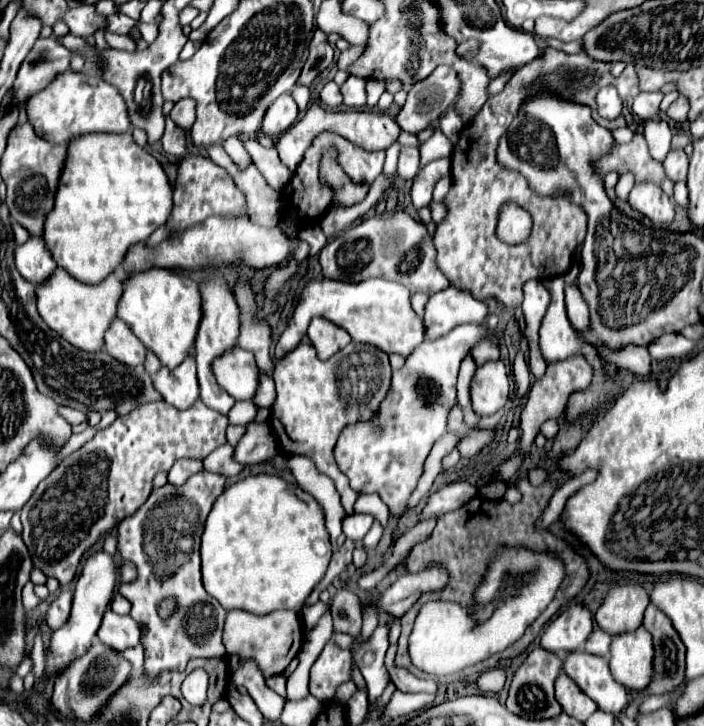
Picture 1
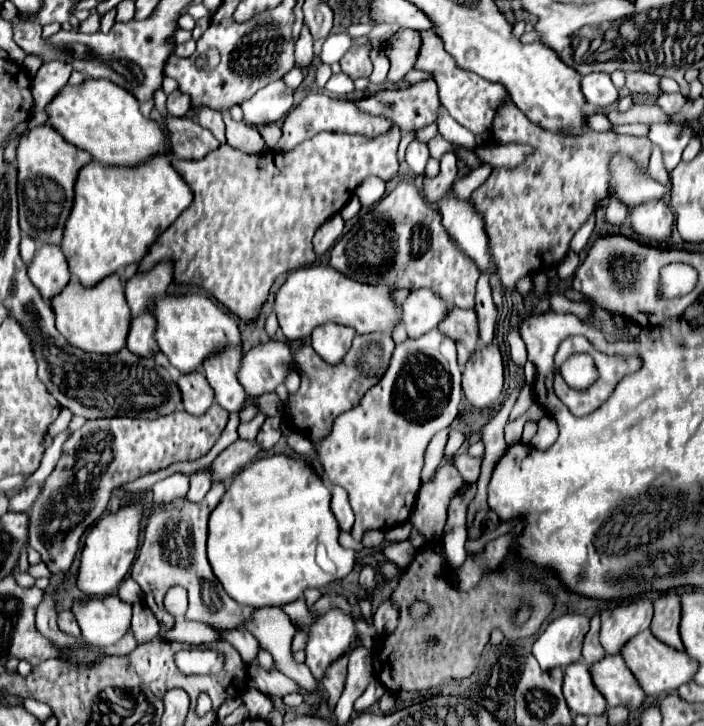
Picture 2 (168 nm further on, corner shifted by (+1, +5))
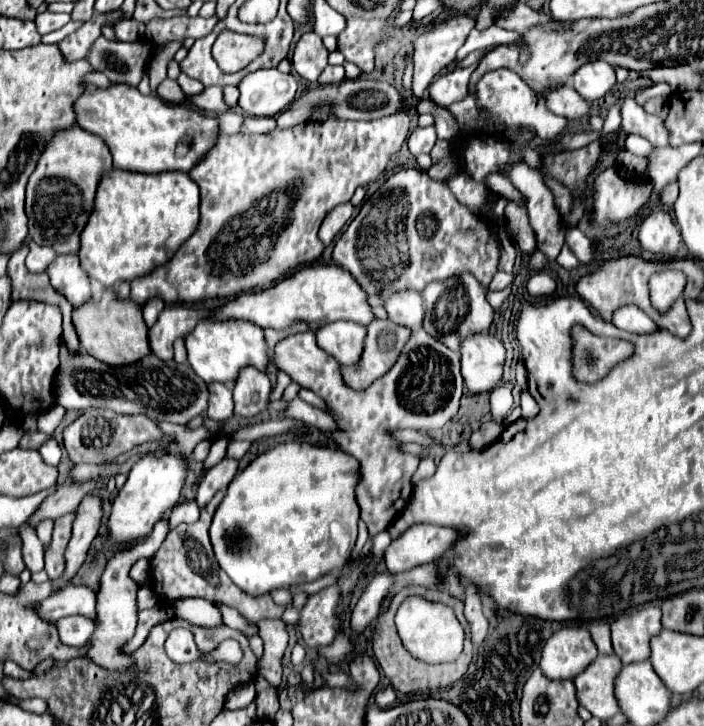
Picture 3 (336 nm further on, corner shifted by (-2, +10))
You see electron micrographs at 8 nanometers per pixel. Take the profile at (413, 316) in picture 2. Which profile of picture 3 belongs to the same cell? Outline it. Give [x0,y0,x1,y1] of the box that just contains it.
[385,290,425,330]

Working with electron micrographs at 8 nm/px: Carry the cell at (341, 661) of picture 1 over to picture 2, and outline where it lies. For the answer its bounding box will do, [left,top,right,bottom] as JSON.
[306,611,354,683]

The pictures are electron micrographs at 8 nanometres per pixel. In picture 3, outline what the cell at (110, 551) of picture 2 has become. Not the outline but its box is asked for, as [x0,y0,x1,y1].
[109,446,189,544]

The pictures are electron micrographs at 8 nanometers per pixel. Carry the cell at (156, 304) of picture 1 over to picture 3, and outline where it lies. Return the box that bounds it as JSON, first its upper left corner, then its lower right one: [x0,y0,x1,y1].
[185,320,269,384]

